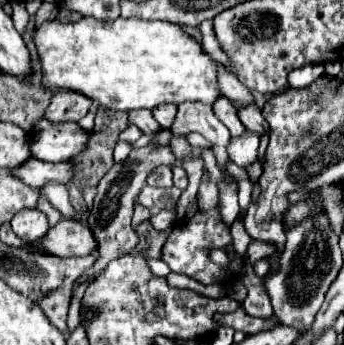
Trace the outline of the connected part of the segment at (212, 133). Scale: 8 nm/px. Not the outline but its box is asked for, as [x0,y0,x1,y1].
[172,104,230,176]

